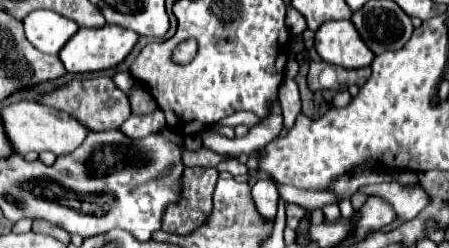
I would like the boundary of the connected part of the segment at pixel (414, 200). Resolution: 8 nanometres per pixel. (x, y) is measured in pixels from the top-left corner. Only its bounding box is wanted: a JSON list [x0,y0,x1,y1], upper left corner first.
[367,183,429,221]

